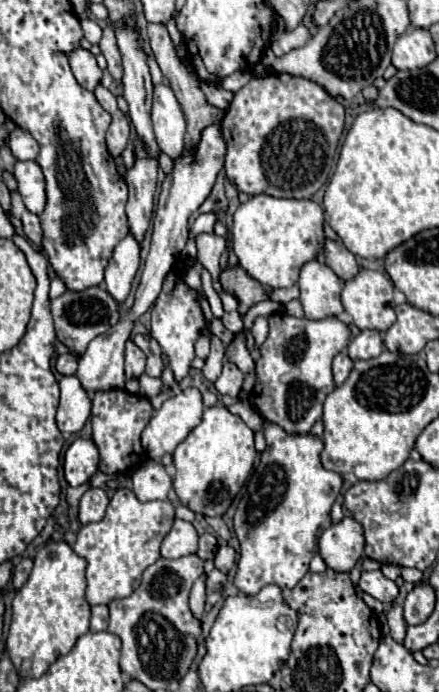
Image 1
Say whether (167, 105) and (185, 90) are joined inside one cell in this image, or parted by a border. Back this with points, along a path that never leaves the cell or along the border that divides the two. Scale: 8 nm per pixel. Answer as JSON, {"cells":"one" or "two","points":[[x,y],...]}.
{"cells":"two","points":[[169,86],[174,91],[176,100],[178,100],[178,104],[183,110],[183,117],[186,117],[185,151]]}

